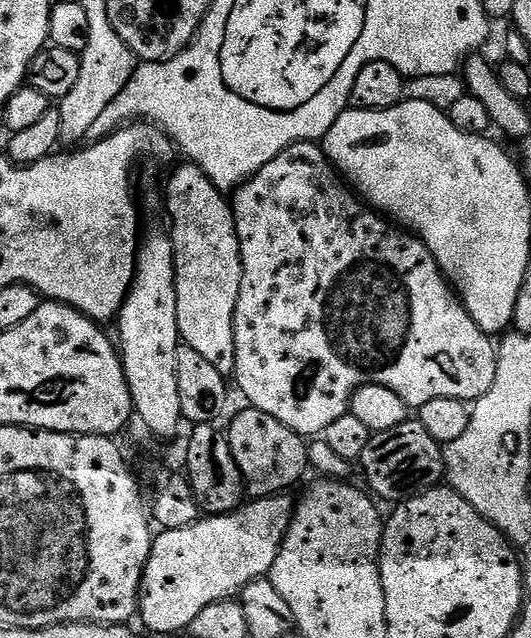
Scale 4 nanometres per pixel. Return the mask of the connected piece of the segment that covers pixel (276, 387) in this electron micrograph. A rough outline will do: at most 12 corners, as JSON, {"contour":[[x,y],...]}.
{"contour":[[320,143],[236,189],[233,376],[320,437],[491,390],[431,250]]}

